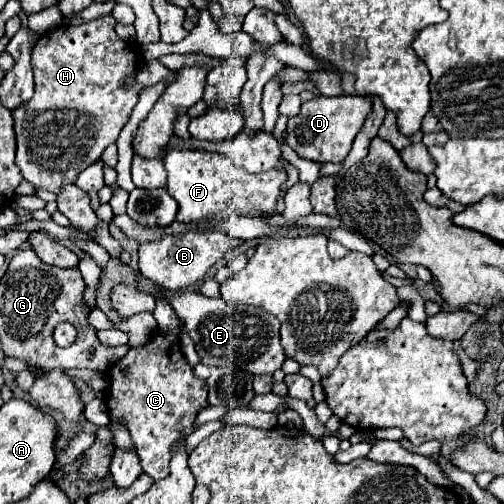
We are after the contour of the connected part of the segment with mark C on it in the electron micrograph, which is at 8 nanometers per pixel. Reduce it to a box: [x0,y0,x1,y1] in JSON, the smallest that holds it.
[106,333,208,481]

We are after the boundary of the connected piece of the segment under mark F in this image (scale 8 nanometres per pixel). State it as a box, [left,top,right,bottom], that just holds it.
[164,149,288,221]

